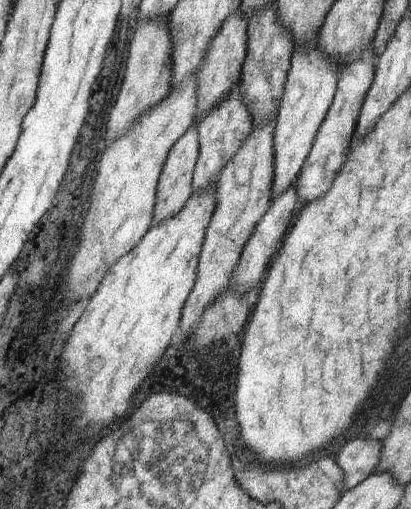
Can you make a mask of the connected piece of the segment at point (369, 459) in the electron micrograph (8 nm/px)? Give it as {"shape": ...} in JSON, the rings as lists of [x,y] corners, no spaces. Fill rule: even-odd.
{"shape":[[[365,437],[352,438],[337,452],[338,466],[344,474],[342,492],[357,486],[376,470],[382,447],[380,442]]]}

